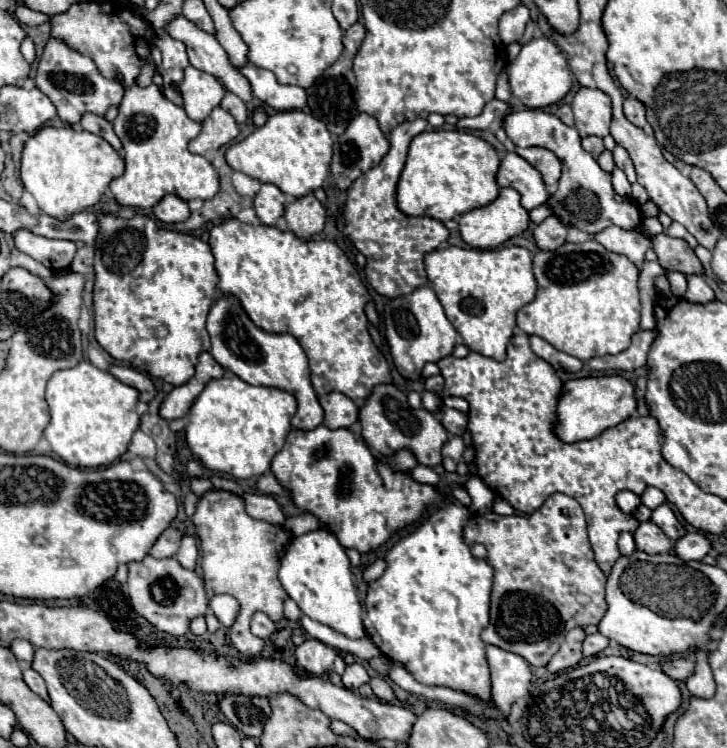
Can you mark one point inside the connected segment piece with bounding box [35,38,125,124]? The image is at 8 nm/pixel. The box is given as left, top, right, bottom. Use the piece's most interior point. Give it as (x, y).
(72, 82)

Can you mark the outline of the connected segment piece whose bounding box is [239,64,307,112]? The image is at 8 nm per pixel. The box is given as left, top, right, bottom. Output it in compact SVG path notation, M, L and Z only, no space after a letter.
M245 64L239 72L251 82L253 96L261 100L265 106L275 108L279 112L285 110L301 110L307 106L307 92L299 86L283 86L275 80L273 72L257 68L253 64Z

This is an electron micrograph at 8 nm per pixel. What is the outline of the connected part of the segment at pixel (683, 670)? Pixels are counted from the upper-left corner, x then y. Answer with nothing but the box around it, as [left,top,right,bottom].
[661,658,695,682]

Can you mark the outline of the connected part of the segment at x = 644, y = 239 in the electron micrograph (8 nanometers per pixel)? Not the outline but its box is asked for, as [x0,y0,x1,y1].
[593,226,651,268]

